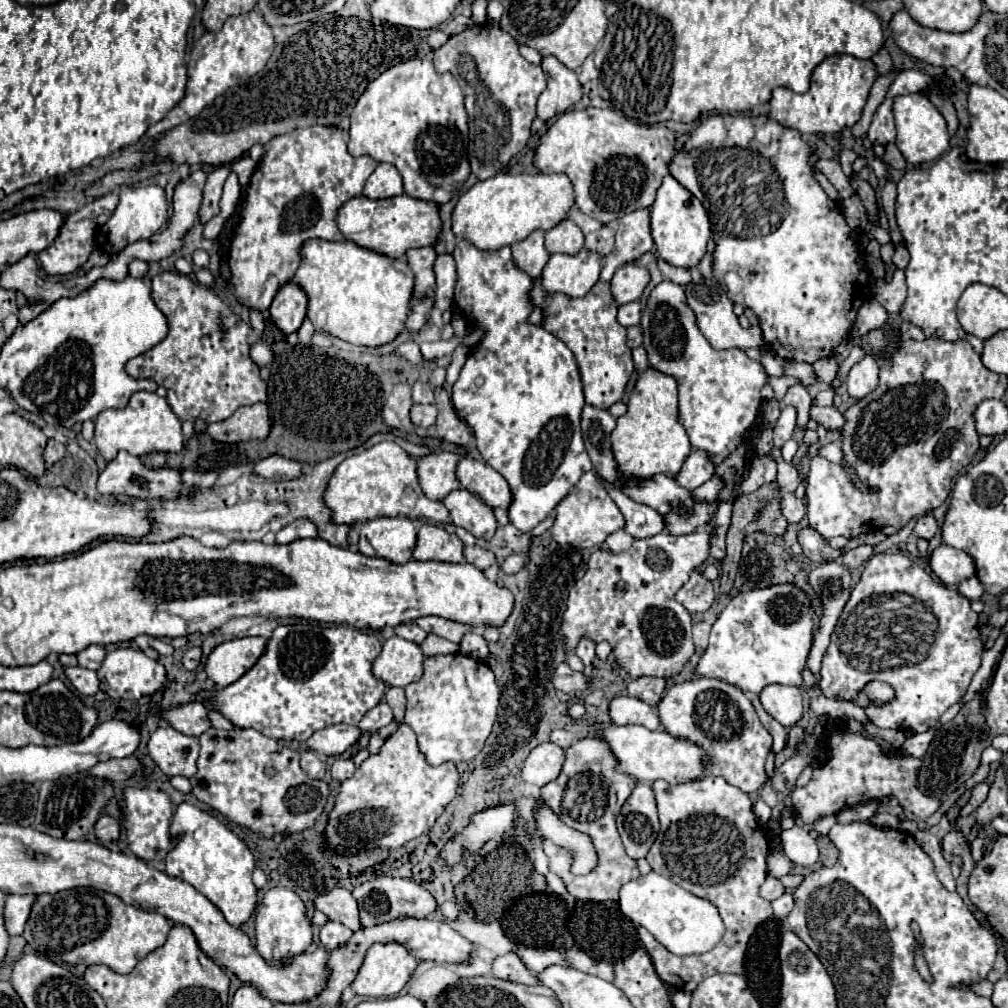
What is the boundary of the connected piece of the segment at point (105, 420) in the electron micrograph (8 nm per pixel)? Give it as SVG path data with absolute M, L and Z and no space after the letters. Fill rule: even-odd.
M135 392L125 408L107 408L99 412L95 420L95 444L105 460L113 460L119 450L127 450L133 456L145 456L149 452L179 452L183 448L181 420L173 414L165 398L155 392Z

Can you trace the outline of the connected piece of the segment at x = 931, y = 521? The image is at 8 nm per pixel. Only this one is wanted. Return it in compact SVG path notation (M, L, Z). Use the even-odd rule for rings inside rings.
M925 514L925 516L921 516L921 518L917 520L913 534L915 534L917 538L925 538L925 540L931 540L931 538L935 536L935 532L937 532L937 530L939 530L939 526L937 526L935 518L933 518L931 514Z

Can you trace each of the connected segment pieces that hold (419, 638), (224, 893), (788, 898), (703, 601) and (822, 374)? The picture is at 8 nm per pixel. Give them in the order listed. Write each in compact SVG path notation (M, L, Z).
M399 624L399 626L395 626L395 634L405 640L411 640L415 644L421 644L427 638L427 632L421 630L417 624Z
M183 802L177 806L177 812L171 822L171 834L181 836L177 846L167 854L165 872L169 876L189 882L199 890L207 900L211 900L233 926L247 922L257 904L257 888L251 882L255 868L255 858L247 844L239 840L223 822L215 816L203 812L201 808Z
M785 892L783 896L779 896L777 900L773 900L771 902L771 906L773 906L773 912L775 912L775 916L779 918L779 920L783 920L783 918L787 918L787 914L791 912L791 908L793 908L793 894L791 892Z
M693 570L689 580L679 588L677 602L683 604L691 614L707 612L715 600L713 582L703 576L703 572Z
M821 358L821 360L817 360L813 364L813 370L815 370L819 380L823 380L825 384L831 384L835 380L835 376L837 376L839 366L837 366L837 362L833 358Z

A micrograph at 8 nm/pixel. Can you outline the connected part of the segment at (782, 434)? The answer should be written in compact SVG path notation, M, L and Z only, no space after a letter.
M785 406L785 410L781 412L775 428L773 428L773 434L775 434L775 446L781 448L785 440L791 438L793 434L793 428L795 428L795 418L797 418L797 410L795 406Z

